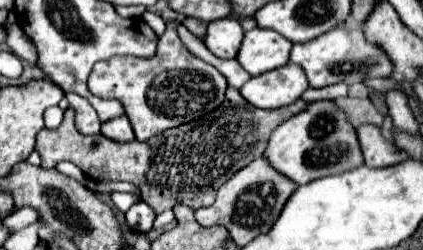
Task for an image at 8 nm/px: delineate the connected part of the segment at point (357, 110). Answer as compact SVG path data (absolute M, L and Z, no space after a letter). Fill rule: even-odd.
M338 98L336 104L346 112L348 120L354 126L360 126L360 124L382 126L384 122L384 116L376 110L370 98Z

